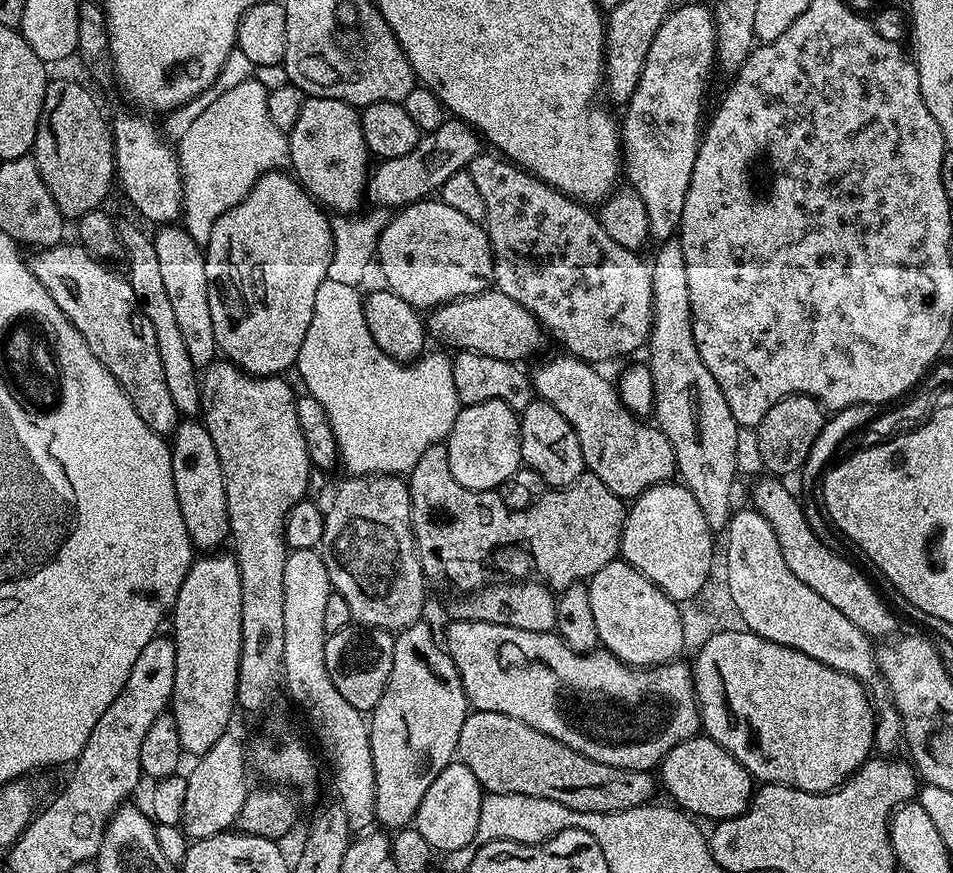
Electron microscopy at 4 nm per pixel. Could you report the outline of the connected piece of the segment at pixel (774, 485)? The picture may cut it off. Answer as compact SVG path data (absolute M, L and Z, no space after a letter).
M767 478L761 482L757 488L753 487L750 492L750 504L756 511L762 514L762 518L766 518L766 522L770 522L770 526L774 529L774 534L778 537L778 546L782 546L782 558L786 562L786 566L790 566L790 570L802 582L806 582L806 586L810 586L810 590L814 590L814 594L819 594L821 598L826 598L826 602L830 602L830 606L835 606L841 614L846 614L846 618L850 618L850 622L854 622L854 626L858 626L858 630L862 630L870 638L876 636L884 636L880 638L888 638L893 635L892 631L896 628L896 616L888 609L886 601L880 597L880 592L874 585L868 581L868 576L860 568L855 568L850 561L844 556L839 556L825 541L819 540L814 530L810 528L810 523L804 517L805 505L796 501L796 496L787 488L785 481L780 478Z

